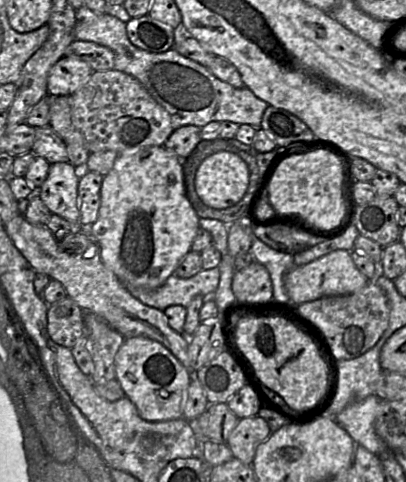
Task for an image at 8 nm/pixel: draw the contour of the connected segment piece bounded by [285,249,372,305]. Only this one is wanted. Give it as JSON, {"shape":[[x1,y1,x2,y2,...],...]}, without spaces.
{"shape":[[335,250,310,263,294,267,285,276,285,287,294,305,312,301,325,296,351,294,369,281,355,266,350,251]]}

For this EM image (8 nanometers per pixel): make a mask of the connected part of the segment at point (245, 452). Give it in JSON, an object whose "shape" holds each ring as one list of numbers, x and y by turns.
{"shape":[[259,416,240,419,227,440,234,458,251,465,256,450,271,434,268,423]]}

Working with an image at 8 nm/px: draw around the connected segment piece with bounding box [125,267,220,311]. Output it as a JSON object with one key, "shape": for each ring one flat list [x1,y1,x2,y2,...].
{"shape":[[218,267,202,269,196,275,179,278,172,274,162,285,155,288,139,288,125,285,126,289,142,303,165,310,171,305,187,305,198,295,215,292,220,281]]}

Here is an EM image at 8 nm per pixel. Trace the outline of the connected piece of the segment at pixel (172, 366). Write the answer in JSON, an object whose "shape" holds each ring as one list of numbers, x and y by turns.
{"shape":[[141,336,125,338,115,357,115,374,142,419,158,422,183,417,191,372,162,343]]}

